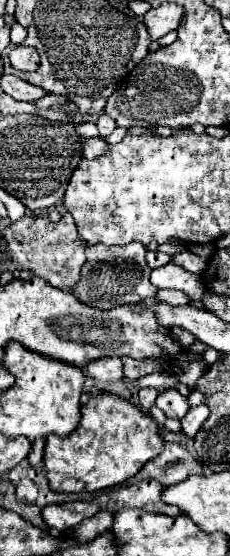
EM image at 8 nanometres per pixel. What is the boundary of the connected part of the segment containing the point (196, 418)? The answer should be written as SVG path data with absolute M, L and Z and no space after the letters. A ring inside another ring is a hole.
M200 404L200 406L196 406L196 408L190 408L188 414L180 420L180 422L182 422L182 432L192 438L192 436L202 428L204 420L208 418L208 414L210 414L210 410L208 410L206 404Z

